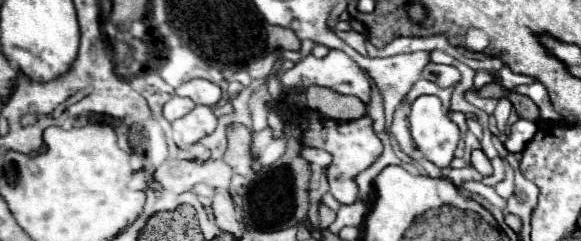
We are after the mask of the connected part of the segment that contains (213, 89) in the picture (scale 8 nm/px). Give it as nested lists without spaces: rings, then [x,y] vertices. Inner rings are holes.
[[[190,79],[176,89],[176,95],[190,97],[198,105],[214,105],[222,97],[222,91],[208,79]]]

